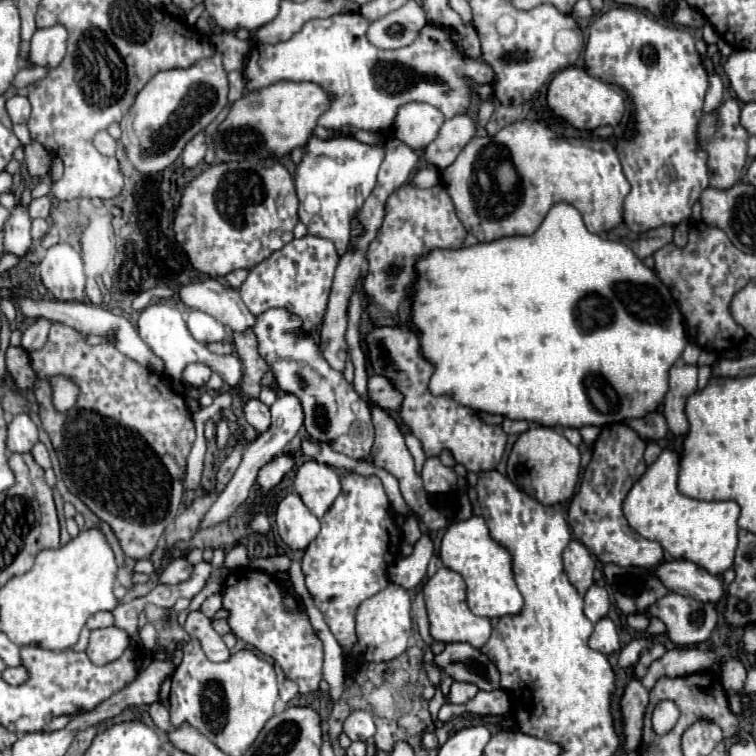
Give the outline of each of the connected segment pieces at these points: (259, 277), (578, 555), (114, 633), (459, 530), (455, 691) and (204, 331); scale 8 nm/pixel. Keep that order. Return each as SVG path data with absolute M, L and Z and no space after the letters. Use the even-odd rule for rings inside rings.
M314 235L292 239L288 245L274 251L266 261L250 269L250 275L238 289L240 297L254 315L264 313L270 307L286 307L292 313L298 313L304 319L306 333L312 333L322 323L338 259L340 257L334 249L334 243L328 239Z
M572 539L568 543L568 547L564 549L564 569L566 569L570 583L576 587L576 591L580 595L584 595L588 591L588 587L594 583L594 579L592 579L594 567L596 567L596 563L594 563L590 551L580 541Z
M112 625L106 629L96 629L90 635L86 655L94 665L106 665L116 661L124 653L128 643L130 643L130 635L120 627Z
M472 515L470 519L452 523L442 537L440 559L448 569L464 577L468 585L468 607L472 613L494 619L522 609L522 595L516 587L512 571L512 555L504 545L492 539L484 517Z
M454 681L452 687L450 687L450 693L446 695L446 701L450 701L450 703L466 703L476 693L478 693L478 689L474 689L474 685L466 685L466 683Z
M190 311L186 317L186 325L192 333L192 337L198 343L214 343L214 341L224 341L226 339L226 329L222 323L218 323L214 317L202 311Z

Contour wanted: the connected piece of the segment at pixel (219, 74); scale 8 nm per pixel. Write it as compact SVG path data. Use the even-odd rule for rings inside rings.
M220 55L202 59L190 69L170 69L154 75L136 95L134 105L120 121L120 143L128 161L142 173L154 175L172 165L184 145L204 131L228 103L228 77L222 69Z

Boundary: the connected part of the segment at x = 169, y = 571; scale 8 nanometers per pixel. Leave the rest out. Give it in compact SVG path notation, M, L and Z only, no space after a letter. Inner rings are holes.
M176 557L160 575L160 583L182 583L182 581L188 581L192 577L192 571L194 571L194 565L188 563L186 557Z

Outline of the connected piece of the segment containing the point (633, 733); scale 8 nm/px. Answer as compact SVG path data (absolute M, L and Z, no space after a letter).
M632 679L626 685L624 697L620 701L622 715L624 715L624 747L626 751L638 749L642 741L642 727L644 727L644 713L648 707L648 689L640 683L640 679Z

